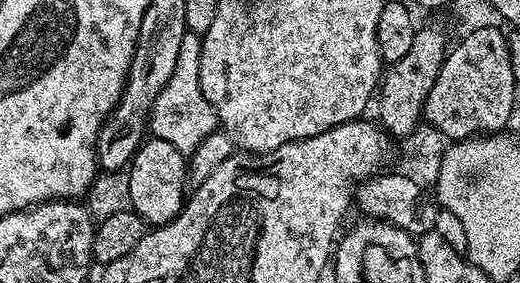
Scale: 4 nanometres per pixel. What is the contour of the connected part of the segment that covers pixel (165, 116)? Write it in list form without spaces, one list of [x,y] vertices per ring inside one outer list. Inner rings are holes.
[[[186,33],[175,64],[175,72],[167,80],[150,111],[149,130],[159,139],[167,140],[181,154],[192,155],[203,139],[216,129],[216,114],[203,96],[199,84],[199,60],[201,59],[201,38]]]

